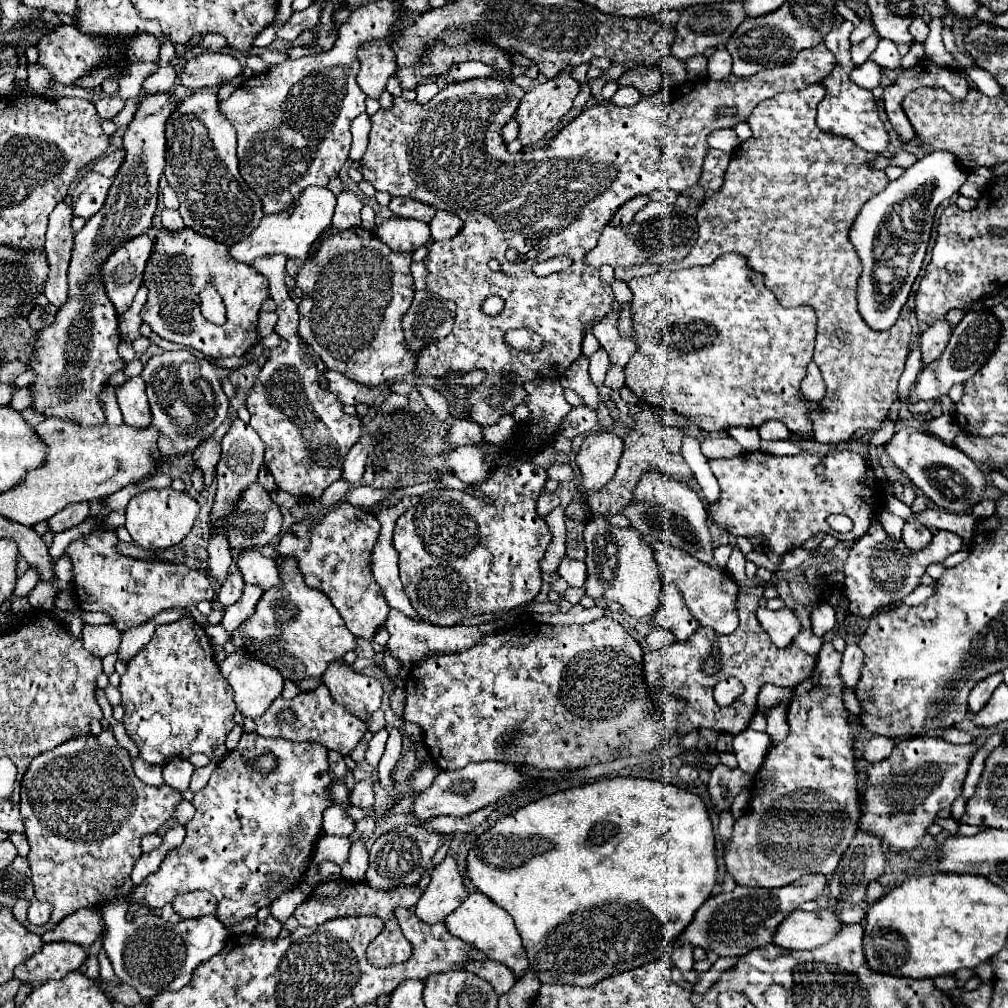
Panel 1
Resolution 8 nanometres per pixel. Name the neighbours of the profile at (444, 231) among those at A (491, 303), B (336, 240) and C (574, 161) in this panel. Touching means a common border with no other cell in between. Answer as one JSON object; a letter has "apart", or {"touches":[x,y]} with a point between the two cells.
{"A":"apart","B":"apart","C":{"touches":[458,232]}}

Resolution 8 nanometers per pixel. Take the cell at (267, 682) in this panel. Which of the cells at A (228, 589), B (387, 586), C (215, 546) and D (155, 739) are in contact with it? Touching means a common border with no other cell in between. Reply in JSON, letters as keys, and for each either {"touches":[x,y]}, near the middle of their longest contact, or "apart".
{"A":"apart","B":"apart","C":"apart","D":{"touches":[229,686]}}

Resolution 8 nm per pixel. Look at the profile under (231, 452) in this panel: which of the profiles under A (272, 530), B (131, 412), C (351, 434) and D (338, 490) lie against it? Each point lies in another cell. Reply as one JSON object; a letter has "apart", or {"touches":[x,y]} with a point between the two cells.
{"A":{"touches":[236,502]},"B":"apart","C":{"touches":[261,440]},"D":"apart"}

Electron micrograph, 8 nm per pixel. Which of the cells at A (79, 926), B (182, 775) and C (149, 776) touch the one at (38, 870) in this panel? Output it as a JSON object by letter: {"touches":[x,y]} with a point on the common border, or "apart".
{"A":{"touches":[68,916]},"B":{"touches":[172,787]},"C":{"touches":[141,779]}}

